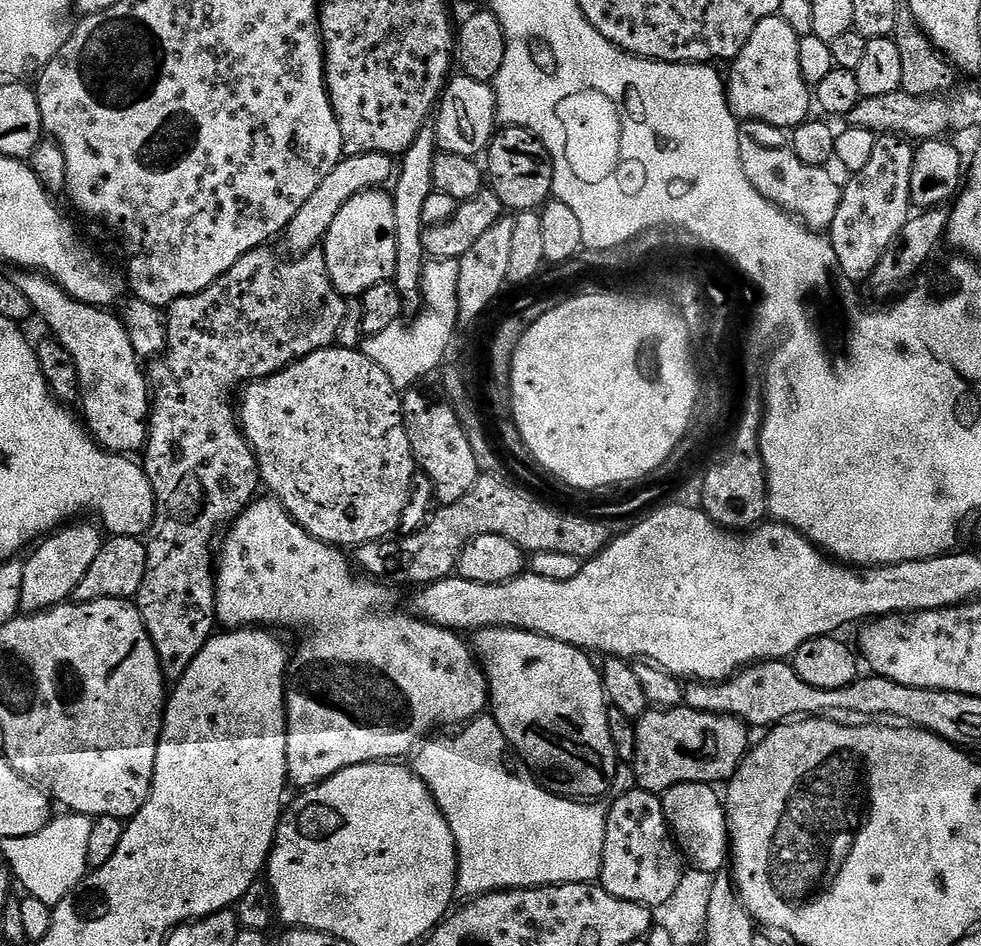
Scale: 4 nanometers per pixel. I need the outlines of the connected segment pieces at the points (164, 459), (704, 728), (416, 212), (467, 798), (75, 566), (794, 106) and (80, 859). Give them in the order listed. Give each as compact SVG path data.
M261 246L250 250L222 278L215 280L206 290L198 294L183 296L168 305L166 309L166 323L168 325L168 346L164 349L159 358L153 359L147 365L146 375L150 385L150 415L148 418L148 439L142 449L142 467L144 473L150 478L150 486L154 490L156 499L156 517L152 523L152 529L146 534L146 543L148 553L146 554L146 578L142 578L142 586L134 598L137 610L140 612L142 622L152 639L154 650L158 654L158 662L164 671L164 679L168 682L175 682L190 670L190 662L198 658L202 646L214 635L214 629L217 627L216 619L216 573L214 571L214 545L218 537L233 524L237 518L244 513L244 509L257 499L261 491L262 481L260 479L260 464L256 461L256 454L252 447L248 445L248 439L244 437L238 419L238 408L235 403L232 404L228 399L232 396L232 391L236 387L247 385L253 380L265 380L267 376L272 376L276 372L289 368L295 360L301 360L304 356L314 354L323 348L331 348L337 343L340 331L344 328L344 319L348 316L349 301L340 295L340 291L334 286L334 282L328 273L326 258L323 251L313 250L303 254L296 254L289 258L287 255L279 256L272 249L272 246Z
M687 706L649 710L635 721L636 725L636 763L634 780L645 792L666 793L679 783L700 783L719 785L731 780L740 768L740 763L750 751L748 732L743 720L735 716L717 716L714 712L699 712Z
M427 124L419 132L418 138L403 153L400 162L402 168L398 170L395 190L392 190L392 197L395 202L395 226L398 241L398 258L396 259L396 274L394 283L398 294L402 298L405 309L412 314L419 313L424 302L424 291L420 289L424 281L424 265L426 253L422 246L422 234L425 226L422 222L422 211L426 199L434 191L433 186L433 164L438 151L436 143L436 130L433 125Z
M491 715L476 717L457 732L460 733L453 740L425 740L410 760L412 771L426 782L454 834L456 857L460 863L457 889L463 895L465 892L465 897L475 898L491 892L507 892L509 888L547 888L553 884L595 881L602 866L608 808L600 802L581 802L548 791L508 747L508 739Z
M69 522L57 528L47 538L39 541L40 549L29 560L23 561L20 606L25 613L44 612L47 608L71 601L75 597L78 582L82 582L86 570L90 570L94 558L98 558L98 550L102 550L105 542L105 537L100 536L101 529L95 523L80 523L84 522Z
M777 14L770 18L762 18L758 26L754 26L754 34L742 46L742 50L731 61L732 73L726 76L726 91L728 94L728 106L732 109L733 116L741 121L761 120L770 126L778 126L781 130L791 130L803 124L809 119L808 112L814 108L813 89L804 81L802 65L798 62L798 46L801 33L788 20L783 20L783 15Z
M75 814L57 815L38 834L3 841L4 856L27 895L55 906L84 881L90 869L86 858L86 842L90 842L92 820Z

